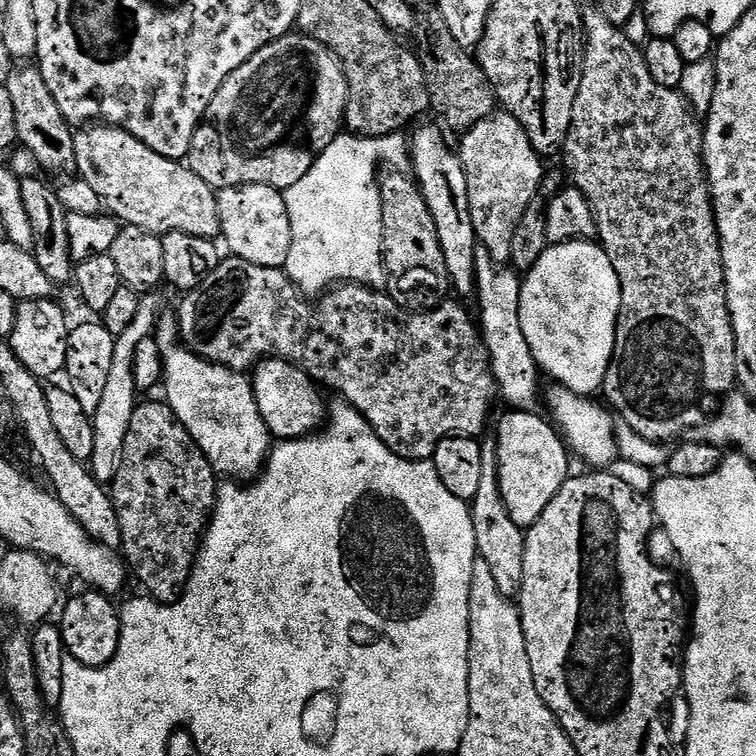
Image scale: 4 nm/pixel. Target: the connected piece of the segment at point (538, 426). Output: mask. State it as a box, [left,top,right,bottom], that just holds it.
[494,410,570,530]

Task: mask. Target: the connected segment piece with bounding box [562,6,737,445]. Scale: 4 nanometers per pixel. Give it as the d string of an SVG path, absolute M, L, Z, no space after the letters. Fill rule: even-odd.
M598 6L585 7L580 17L584 23L584 61L582 62L582 82L578 86L578 98L574 98L574 118L570 122L568 137L564 140L563 167L571 183L590 202L596 219L599 243L614 266L620 283L620 317L616 323L616 345L608 373L604 379L602 396L615 413L644 439L656 444L667 445L679 432L687 433L702 424L702 418L692 407L705 392L708 396L731 393L736 383L736 351L734 350L734 326L730 322L730 310L724 285L724 263L720 249L720 236L716 233L716 215L712 209L712 195L708 189L708 173L704 171L704 125L701 117L692 111L692 105L677 89L658 86L646 66L641 45L626 38L623 27L610 18Z

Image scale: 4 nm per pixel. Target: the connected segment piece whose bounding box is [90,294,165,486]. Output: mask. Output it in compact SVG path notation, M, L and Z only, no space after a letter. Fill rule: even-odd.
M156 294L141 295L138 315L134 317L134 322L130 322L130 326L126 326L126 330L122 330L116 336L114 362L110 366L110 374L106 374L106 386L102 386L102 402L98 402L98 410L91 413L94 426L94 454L90 467L92 475L105 486L111 485L112 479L116 476L126 434L130 430L130 418L138 403L138 393L134 382L134 350L138 350L138 346L147 336L155 333L156 324L165 311L164 304L158 297L159 295Z

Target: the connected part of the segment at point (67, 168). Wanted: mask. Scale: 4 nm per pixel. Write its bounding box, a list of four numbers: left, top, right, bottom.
[6,62,76,178]

